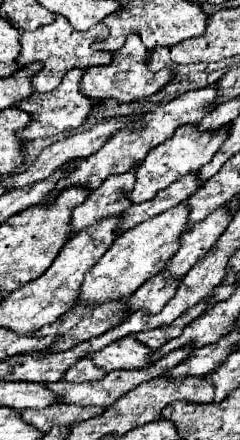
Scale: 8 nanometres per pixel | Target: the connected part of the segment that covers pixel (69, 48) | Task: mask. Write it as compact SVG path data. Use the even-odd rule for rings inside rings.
M57 16L55 22L49 26L21 34L21 54L17 60L21 66L33 64L37 60L43 62L43 70L33 78L33 88L35 88L35 92L51 92L61 84L63 76L71 68L91 68L91 66L109 64L113 60L111 52L93 50L93 42L97 42L99 38L107 38L107 34L109 34L109 30L105 24L93 26L87 32L77 32L71 28L71 24L65 20L65 16Z

